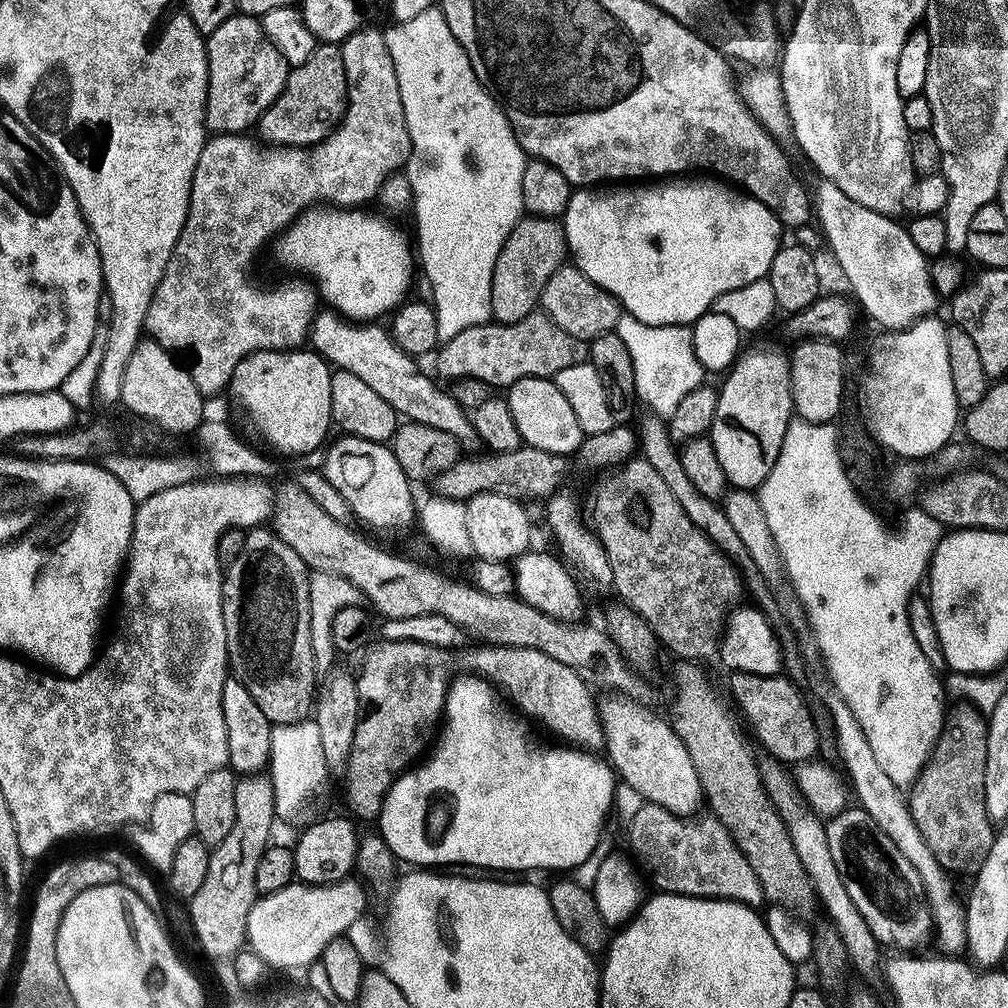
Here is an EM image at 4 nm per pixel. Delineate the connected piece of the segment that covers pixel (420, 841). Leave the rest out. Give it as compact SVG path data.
M474 674L457 675L448 686L448 696L444 699L442 713L442 727L438 732L438 739L431 749L430 755L423 762L417 763L400 773L396 781L390 786L386 798L380 807L378 817L378 835L385 840L386 846L397 861L412 864L408 866L440 866L436 864L469 864L472 868L497 868L497 873L528 872L531 868L565 868L571 870L590 855L590 850L600 840L601 832L605 831L604 819L612 808L612 799L616 796L618 777L607 759L596 757L597 753L575 746L560 746L551 748L548 744L539 744L532 737L529 721L511 703L502 699L501 693L489 681Z

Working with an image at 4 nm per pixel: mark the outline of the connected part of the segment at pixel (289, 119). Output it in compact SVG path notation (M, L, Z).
M317 43L306 62L289 71L282 94L261 114L259 139L272 146L308 148L331 134L344 117L347 104L348 83L339 47L335 43Z

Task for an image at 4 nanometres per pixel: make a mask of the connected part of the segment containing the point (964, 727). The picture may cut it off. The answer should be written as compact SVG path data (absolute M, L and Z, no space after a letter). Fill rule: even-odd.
M967 702L957 703L956 709L947 713L944 721L944 731L940 733L940 737L936 740L936 747L932 749L932 754L928 761L924 764L924 769L921 770L920 776L916 779L916 783L912 785L910 791L907 793L906 799L908 801L908 809L914 818L914 822L918 826L918 830L922 834L922 838L926 842L926 846L930 846L930 854L934 854L934 858L940 863L941 868L949 874L957 874L961 872L962 875L968 878L975 877L976 873L982 870L982 862L986 862L986 854L990 854L992 849L992 841L994 839L994 821L988 814L988 807L986 806L986 746L988 745L988 720L985 713L975 707L975 705Z

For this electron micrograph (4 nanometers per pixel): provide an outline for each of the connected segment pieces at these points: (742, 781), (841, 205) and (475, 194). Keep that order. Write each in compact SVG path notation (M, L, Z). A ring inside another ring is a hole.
M677 659L675 663L672 668L672 684L676 687L676 697L672 700L672 712L676 717L671 717L670 723L678 738L682 738L690 754L690 762L694 762L694 770L698 770L706 804L712 807L709 809L728 827L734 842L740 847L750 866L754 866L754 874L758 874L758 882L764 891L765 901L769 905L784 908L802 921L811 921L811 916L818 912L816 891L810 882L810 874L806 874L806 866L802 866L802 858L798 858L798 850L794 848L794 842L790 842L790 834L784 819L772 805L768 791L764 788L757 756L752 754L748 740L740 733L739 726L728 717L728 712L724 709L715 686L708 681L707 674L700 669L703 667L690 660ZM728 791L732 791L732 808L728 808L723 794L720 793Z
M826 179L819 181L816 192L814 188L814 212L820 220L819 227L824 233L827 247L836 255L836 264L840 267L842 275L848 279L848 284L852 287L851 295L855 303L859 305L872 320L877 320L884 330L899 330L908 328L918 320L923 320L925 316L931 316L937 310L936 285L932 282L929 257L924 256L914 246L910 239L907 227L903 223L895 224L891 215L883 212L875 212L858 202L854 202L834 182Z
M431 6L423 10L416 18L404 23L393 23L393 28L383 29L386 50L390 50L390 58L394 62L394 74L398 78L398 90L402 94L402 106L408 133L412 139L412 146L416 157L409 160L406 165L406 175L412 187L411 215L416 215L416 236L414 232L414 248L418 253L418 268L424 271L428 284L432 287L431 303L434 305L437 316L437 338L440 342L454 338L454 334L462 334L470 326L489 323L492 307L490 306L490 286L494 278L494 262L498 262L498 254L505 244L510 230L514 228L520 217L524 214L524 203L522 202L522 174L526 163L526 153L518 142L518 138L512 133L512 125L503 108L500 107L495 96L480 83L479 78L474 74L472 63L462 46L450 34L450 26L446 26L446 18L442 15L439 7ZM446 160L458 160L464 164L456 167L450 178L452 182L446 182Z

